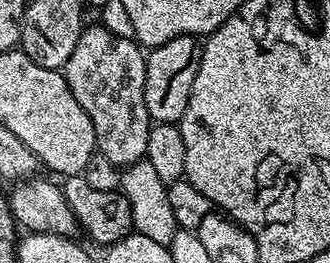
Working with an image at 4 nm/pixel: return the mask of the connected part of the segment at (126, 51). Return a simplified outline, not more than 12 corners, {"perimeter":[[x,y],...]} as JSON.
{"perimeter":[[84,28],[63,68],[119,169],[147,154],[142,48]]}

